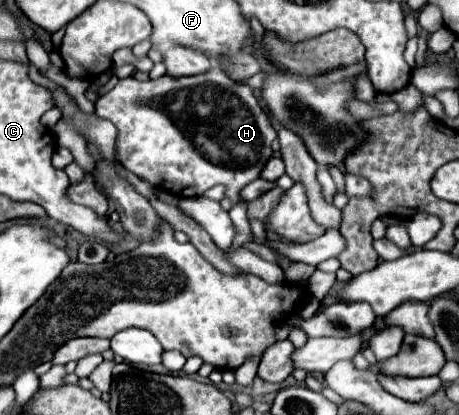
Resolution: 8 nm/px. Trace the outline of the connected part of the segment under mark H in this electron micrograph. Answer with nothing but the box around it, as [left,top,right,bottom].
[95,66,277,204]

